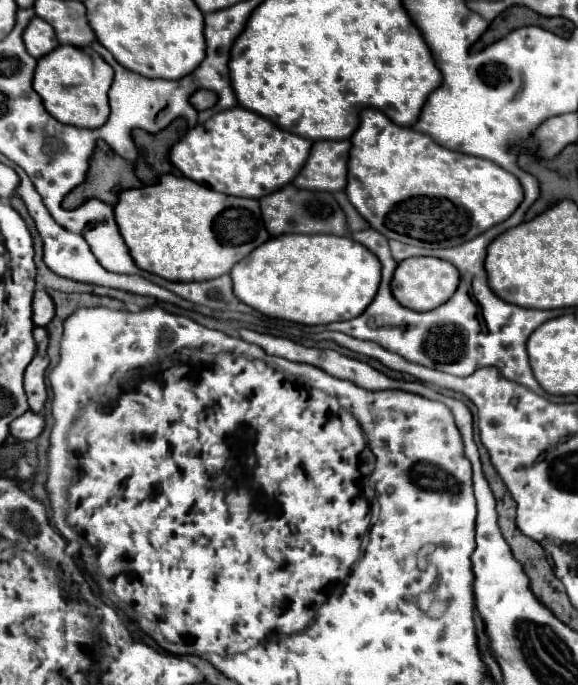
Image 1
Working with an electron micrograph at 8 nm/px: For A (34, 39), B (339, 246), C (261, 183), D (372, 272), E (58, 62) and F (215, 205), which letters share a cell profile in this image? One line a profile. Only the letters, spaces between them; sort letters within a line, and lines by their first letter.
A
B D
C
E
F

